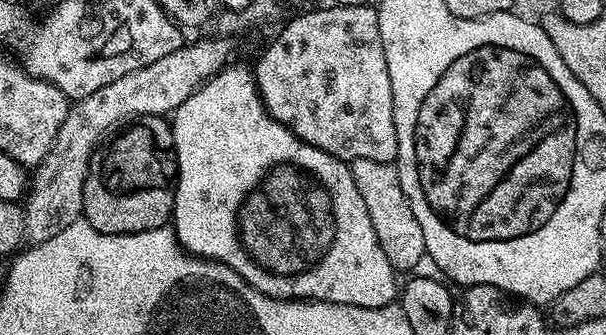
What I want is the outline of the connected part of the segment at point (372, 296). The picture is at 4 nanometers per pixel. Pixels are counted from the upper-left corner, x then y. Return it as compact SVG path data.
M227 64L220 73L208 79L195 94L188 96L188 100L184 100L184 104L180 104L180 108L172 115L174 143L178 157L178 187L174 193L172 229L183 251L196 258L208 258L212 262L224 263L228 268L235 270L249 286L269 298L331 302L360 308L380 308L391 305L399 297L400 282L394 279L397 278L396 272L392 264L388 264L388 256L384 256L384 248L380 248L380 240L376 240L372 220L368 220L368 208L364 208L364 200L360 200L360 192L356 192L356 184L350 175L349 165L341 158L334 158L312 144L301 142L284 124L272 118L258 94L253 69L249 65L234 65Z

